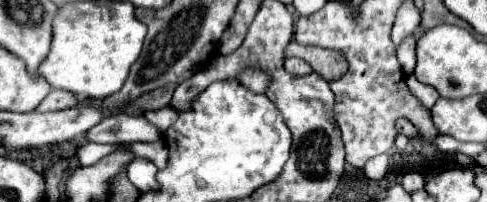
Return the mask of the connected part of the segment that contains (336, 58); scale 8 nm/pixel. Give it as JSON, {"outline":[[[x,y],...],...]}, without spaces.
{"outline":[[[290,42],[286,48],[286,56],[298,56],[298,58],[310,62],[314,72],[318,72],[328,82],[340,80],[348,72],[348,60],[338,50],[328,50],[328,48],[318,48],[318,46],[302,46],[298,42]]]}

